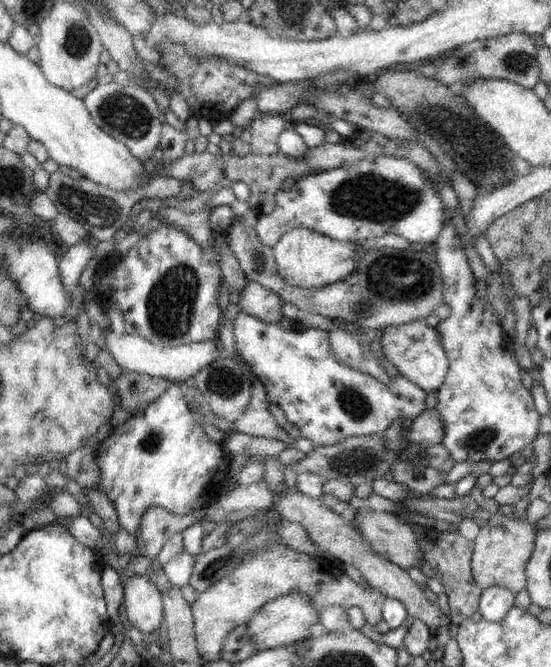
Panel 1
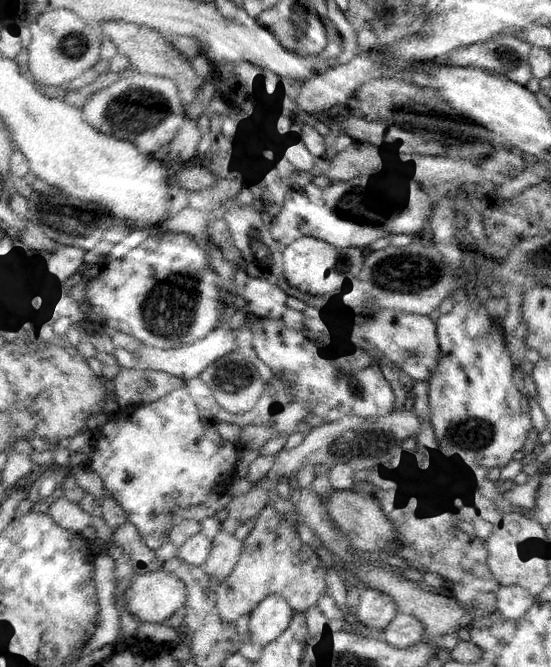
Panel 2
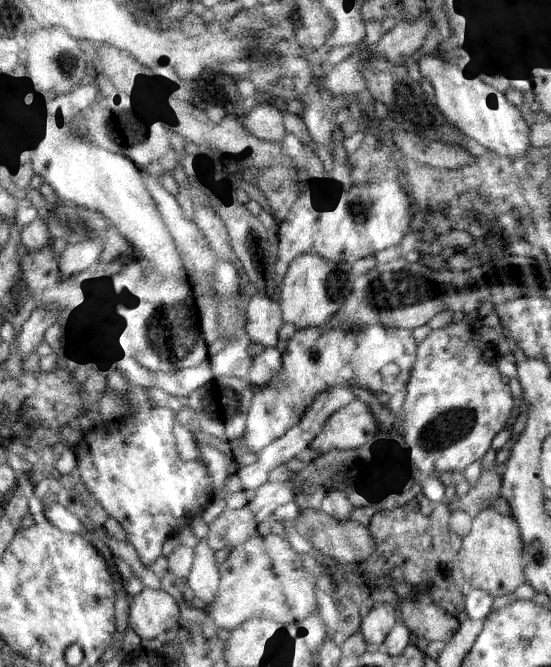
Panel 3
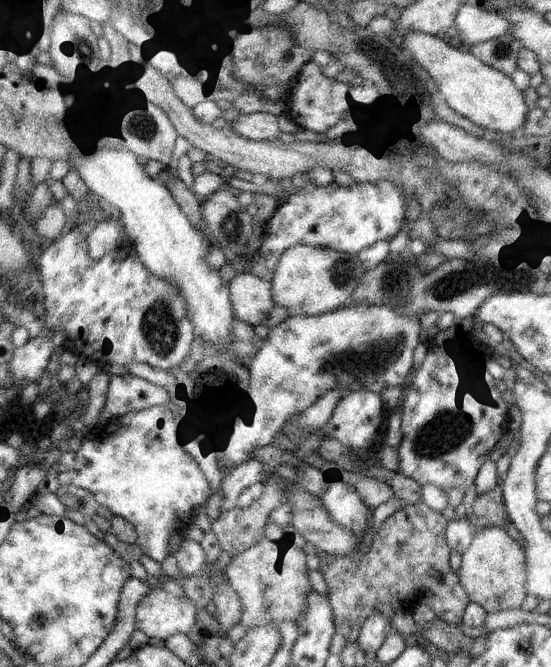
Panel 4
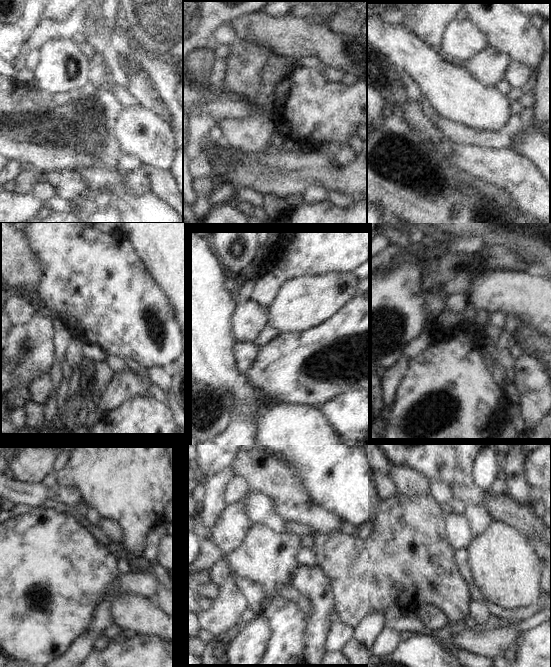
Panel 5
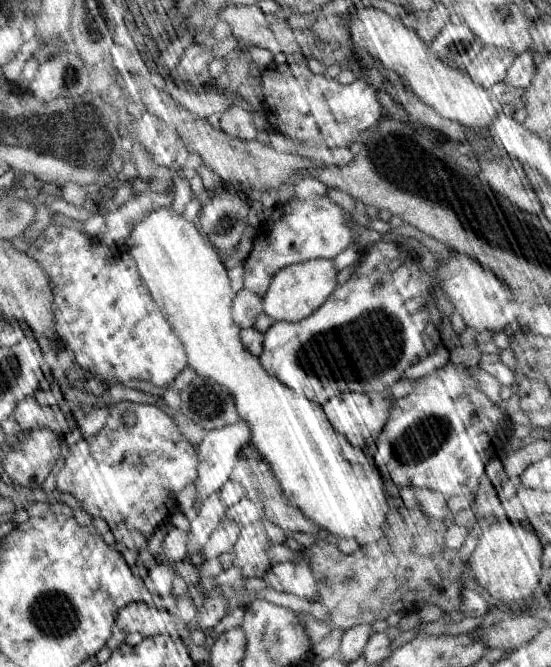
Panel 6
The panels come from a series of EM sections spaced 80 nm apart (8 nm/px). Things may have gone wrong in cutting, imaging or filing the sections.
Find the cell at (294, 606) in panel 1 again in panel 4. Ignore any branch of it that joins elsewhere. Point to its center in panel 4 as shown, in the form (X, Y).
(252, 653)

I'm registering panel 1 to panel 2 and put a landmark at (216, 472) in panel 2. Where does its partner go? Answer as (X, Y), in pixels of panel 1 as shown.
(198, 484)

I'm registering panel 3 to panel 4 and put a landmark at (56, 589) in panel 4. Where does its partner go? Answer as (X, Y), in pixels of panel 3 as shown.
(55, 603)

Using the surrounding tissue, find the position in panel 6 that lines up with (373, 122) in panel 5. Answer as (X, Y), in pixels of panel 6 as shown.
(370, 119)

